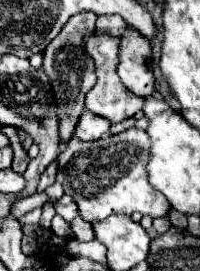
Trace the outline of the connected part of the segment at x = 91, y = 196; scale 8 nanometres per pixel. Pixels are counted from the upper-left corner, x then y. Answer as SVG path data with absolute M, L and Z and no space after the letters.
M128 128L120 134L112 134L94 142L82 142L78 138L72 138L58 156L60 164L58 164L56 180L64 186L64 192L74 198L74 202L78 204L80 216L86 222L104 220L110 214L132 214L132 212L144 212L152 218L168 216L170 204L166 202L164 196L158 196L158 190L152 188L148 182L148 172L146 172L148 158L150 158L150 138L148 138L148 132L142 128Z

